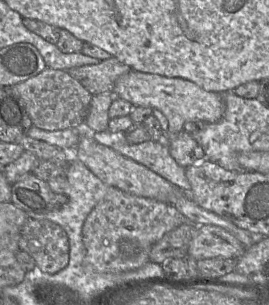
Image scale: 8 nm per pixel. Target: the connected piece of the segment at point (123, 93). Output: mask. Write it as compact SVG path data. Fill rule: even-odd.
M130 70L116 80L112 93L115 97L130 102L133 106L160 110L169 122L168 130L164 135L167 144L171 138L183 130L185 123L192 121L216 123L225 111L223 94L205 90L195 82L179 76Z

